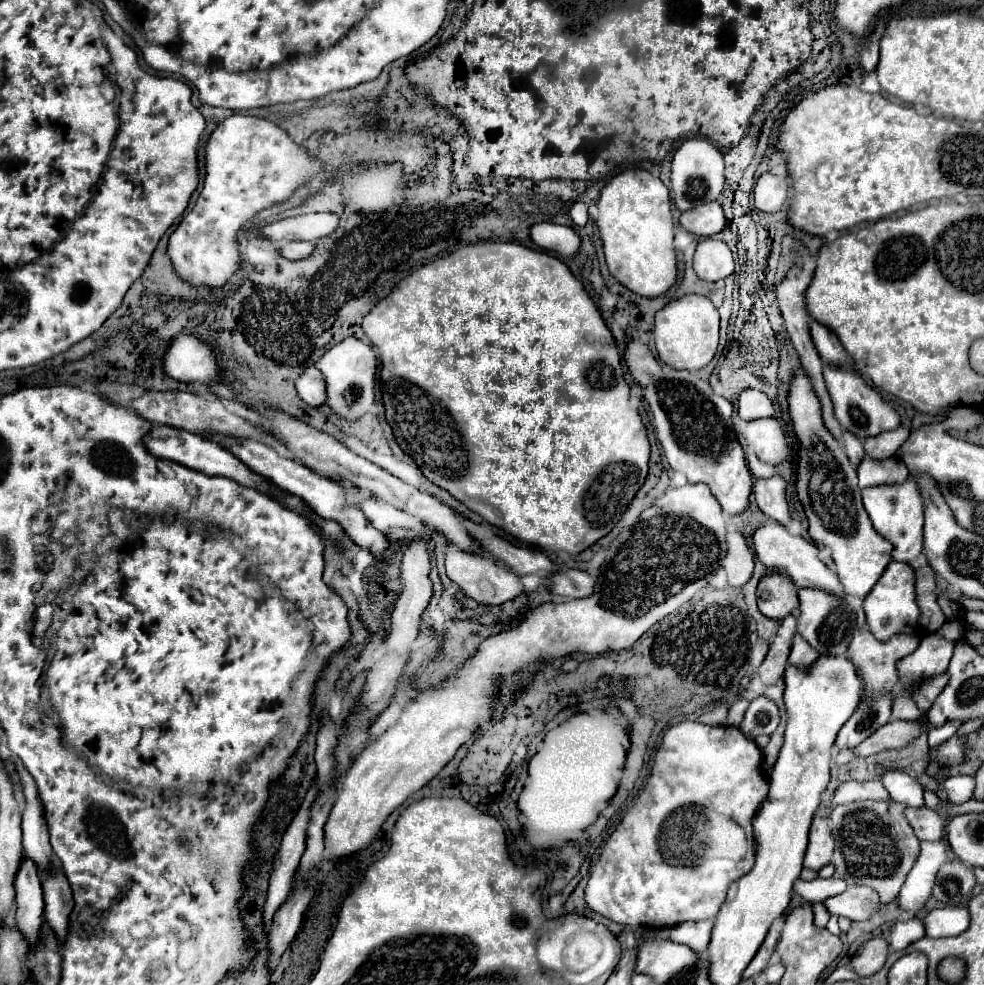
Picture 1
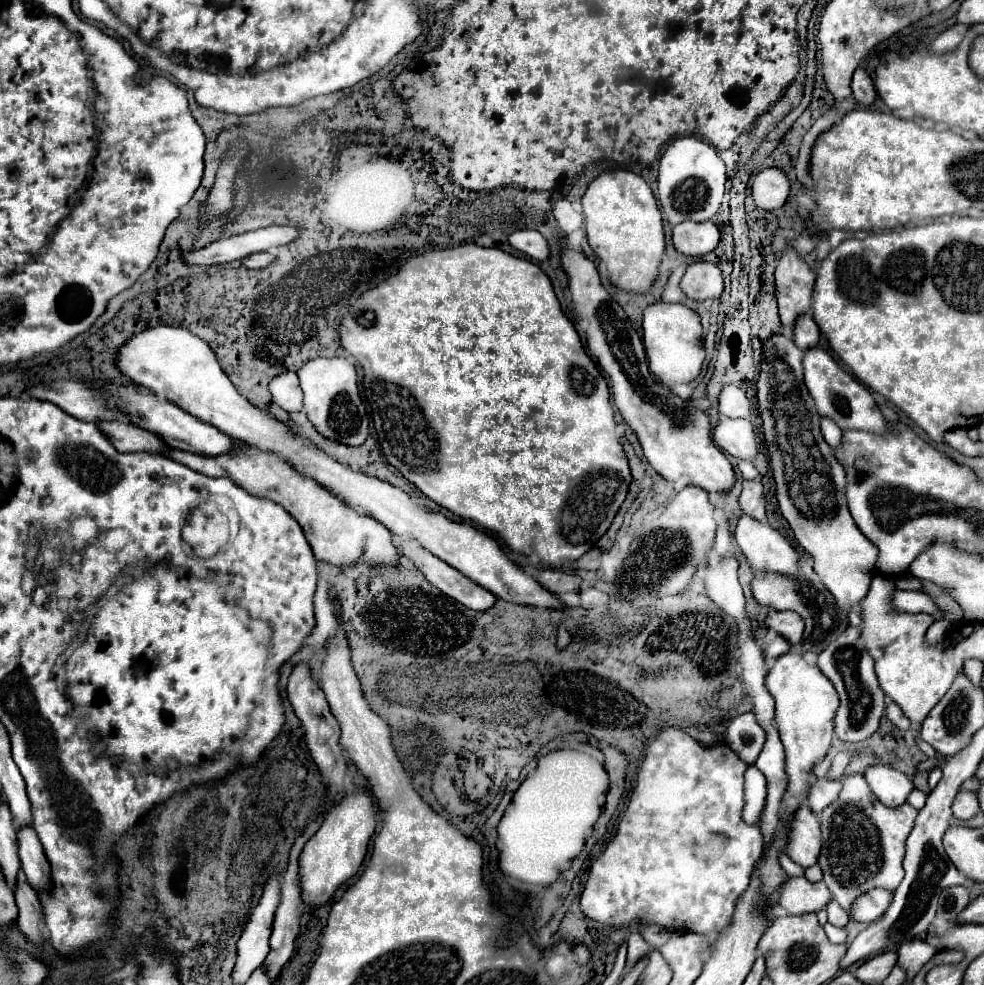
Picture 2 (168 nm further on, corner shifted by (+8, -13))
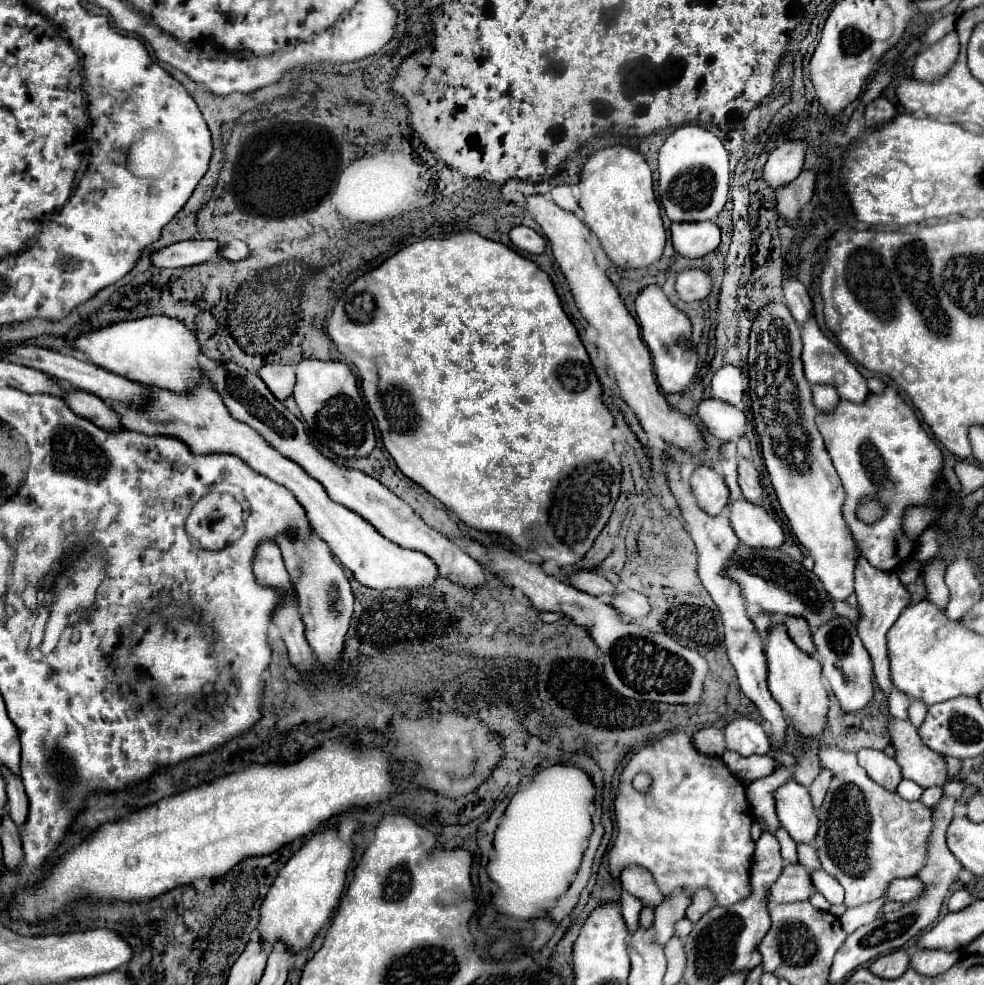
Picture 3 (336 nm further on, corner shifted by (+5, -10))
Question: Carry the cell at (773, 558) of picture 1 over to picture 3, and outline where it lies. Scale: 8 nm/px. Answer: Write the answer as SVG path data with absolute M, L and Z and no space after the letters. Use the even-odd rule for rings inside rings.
M732 500L728 504L734 532L752 548L780 548L784 542L782 526L758 504L748 500Z

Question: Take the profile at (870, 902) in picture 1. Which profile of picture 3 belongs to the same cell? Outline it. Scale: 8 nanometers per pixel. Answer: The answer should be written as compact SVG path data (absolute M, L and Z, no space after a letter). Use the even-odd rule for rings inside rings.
M916 876L894 880L894 884L890 884L890 888L886 890L886 898L898 902L910 902L922 894L924 894L924 882Z

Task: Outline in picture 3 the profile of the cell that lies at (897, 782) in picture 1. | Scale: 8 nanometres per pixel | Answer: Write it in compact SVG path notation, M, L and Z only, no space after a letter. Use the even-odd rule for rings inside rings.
M860 748L858 750L858 764L866 770L866 774L874 782L882 784L890 792L896 790L896 786L898 786L898 782L902 778L896 760L886 756L880 750L874 750L874 748Z

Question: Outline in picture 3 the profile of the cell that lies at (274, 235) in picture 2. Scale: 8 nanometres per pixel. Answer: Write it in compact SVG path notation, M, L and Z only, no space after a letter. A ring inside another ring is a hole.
M190 240L190 242L176 242L168 248L160 248L152 252L150 262L156 268L182 268L206 262L218 254L222 242L216 240Z

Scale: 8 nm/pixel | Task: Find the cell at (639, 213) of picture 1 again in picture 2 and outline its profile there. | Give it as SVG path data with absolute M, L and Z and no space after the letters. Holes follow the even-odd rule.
M615 169L599 175L587 187L581 203L589 245L607 263L611 283L627 293L647 293L659 275L659 263L665 251L661 211L651 187L641 175Z

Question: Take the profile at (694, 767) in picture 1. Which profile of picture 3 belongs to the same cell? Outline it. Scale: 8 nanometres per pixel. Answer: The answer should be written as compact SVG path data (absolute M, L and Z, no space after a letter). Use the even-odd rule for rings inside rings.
M686 732L668 734L644 746L626 762L614 798L614 812L618 824L618 838L608 852L610 874L614 878L620 876L622 868L638 864L652 872L664 896L678 886L688 886L692 888L692 892L696 892L700 886L708 886L714 892L718 906L730 906L750 896L748 880L750 880L750 862L754 854L750 826L754 822L754 816L746 800L744 782L728 770L722 758L702 756L690 744L690 736ZM636 772L648 772L652 776L652 788L646 794L636 792L632 786L632 778L636 776Z

